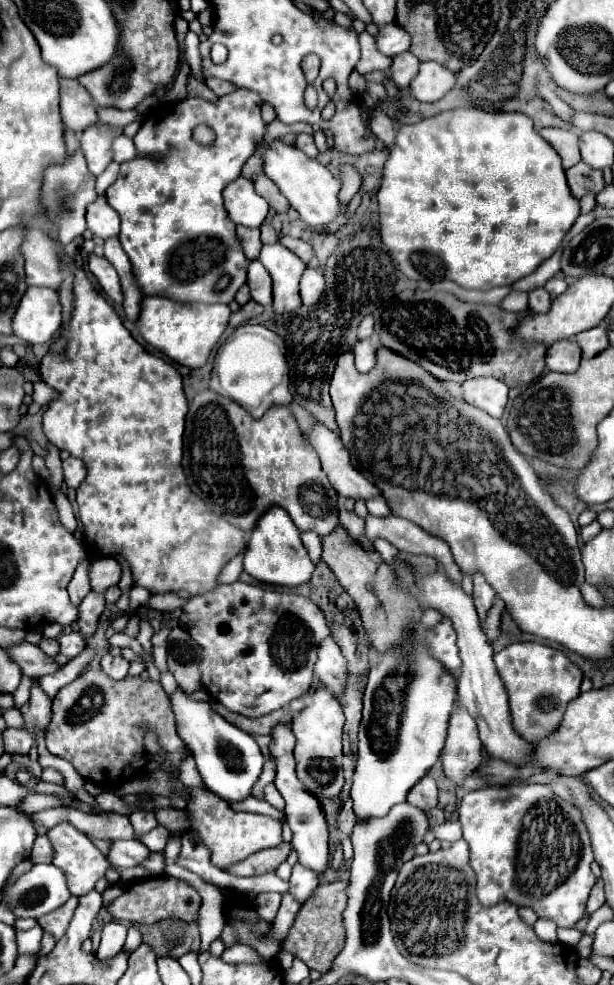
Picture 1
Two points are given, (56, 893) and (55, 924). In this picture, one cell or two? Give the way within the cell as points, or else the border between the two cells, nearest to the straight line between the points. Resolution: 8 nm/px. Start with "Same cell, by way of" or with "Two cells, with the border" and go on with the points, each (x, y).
Two cells, with the border (41, 920), (43, 915), (53, 912), (54, 910), (56, 910), (56, 908), (61, 908), (73, 895)

